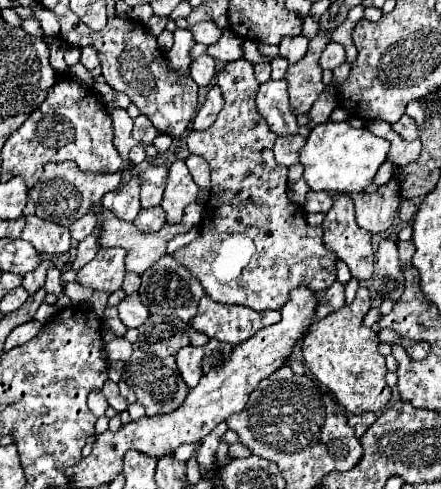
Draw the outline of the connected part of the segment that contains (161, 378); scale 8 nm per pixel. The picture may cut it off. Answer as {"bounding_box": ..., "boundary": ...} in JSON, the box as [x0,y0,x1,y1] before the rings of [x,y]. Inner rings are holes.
{"bounding_box":[123,349,189,417],"boundary":[[[141,349],[133,351],[131,359],[125,363],[123,381],[127,385],[133,385],[137,401],[145,407],[145,415],[147,417],[175,411],[183,403],[183,399],[187,397],[187,393],[189,393],[189,387],[185,385],[185,381],[179,375],[175,357],[157,357],[157,355],[145,353]]]}

